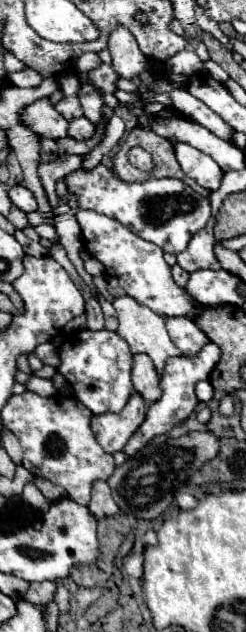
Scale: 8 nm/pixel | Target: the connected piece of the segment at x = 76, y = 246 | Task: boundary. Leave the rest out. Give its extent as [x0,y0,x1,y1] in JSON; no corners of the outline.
[56,199,96,295]

